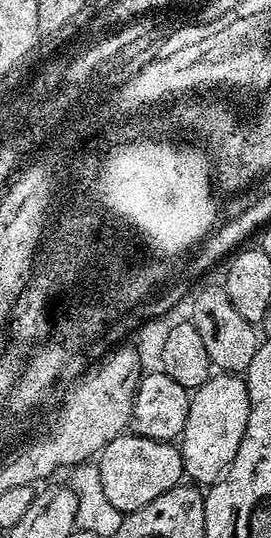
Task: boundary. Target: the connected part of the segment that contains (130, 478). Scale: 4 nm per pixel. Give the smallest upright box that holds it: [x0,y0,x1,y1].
[97,432,184,516]

